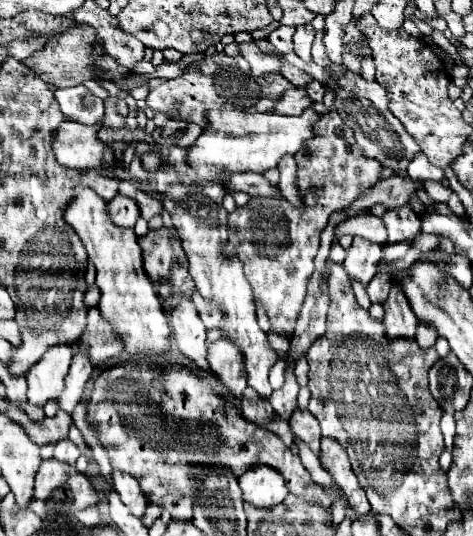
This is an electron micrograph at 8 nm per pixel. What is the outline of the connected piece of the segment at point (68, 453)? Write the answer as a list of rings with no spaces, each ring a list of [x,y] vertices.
[[[61,440],[55,444],[55,452],[53,452],[53,458],[59,460],[59,462],[65,462],[65,464],[75,464],[77,458],[79,458],[79,448],[71,442],[71,440]]]

